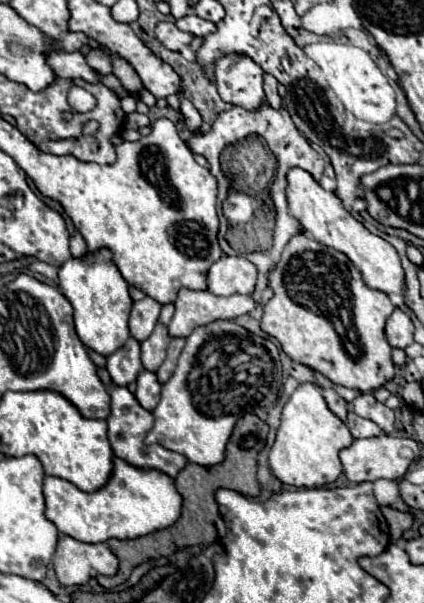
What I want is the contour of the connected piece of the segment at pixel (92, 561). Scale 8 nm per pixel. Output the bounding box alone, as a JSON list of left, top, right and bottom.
[54,535,118,585]

